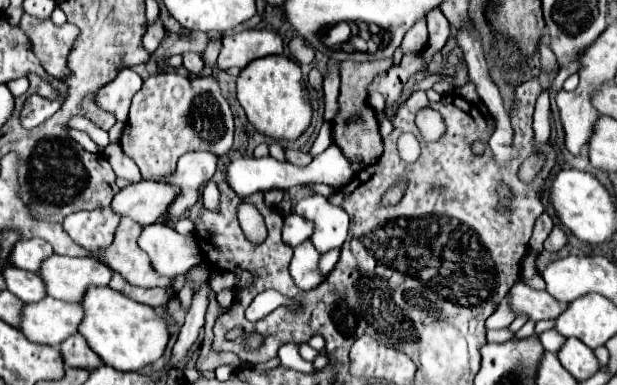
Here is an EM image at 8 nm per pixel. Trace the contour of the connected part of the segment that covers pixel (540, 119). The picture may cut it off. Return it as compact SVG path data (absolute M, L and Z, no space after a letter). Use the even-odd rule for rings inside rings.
M549 90L537 98L533 114L534 146L546 143L550 137L550 99Z

